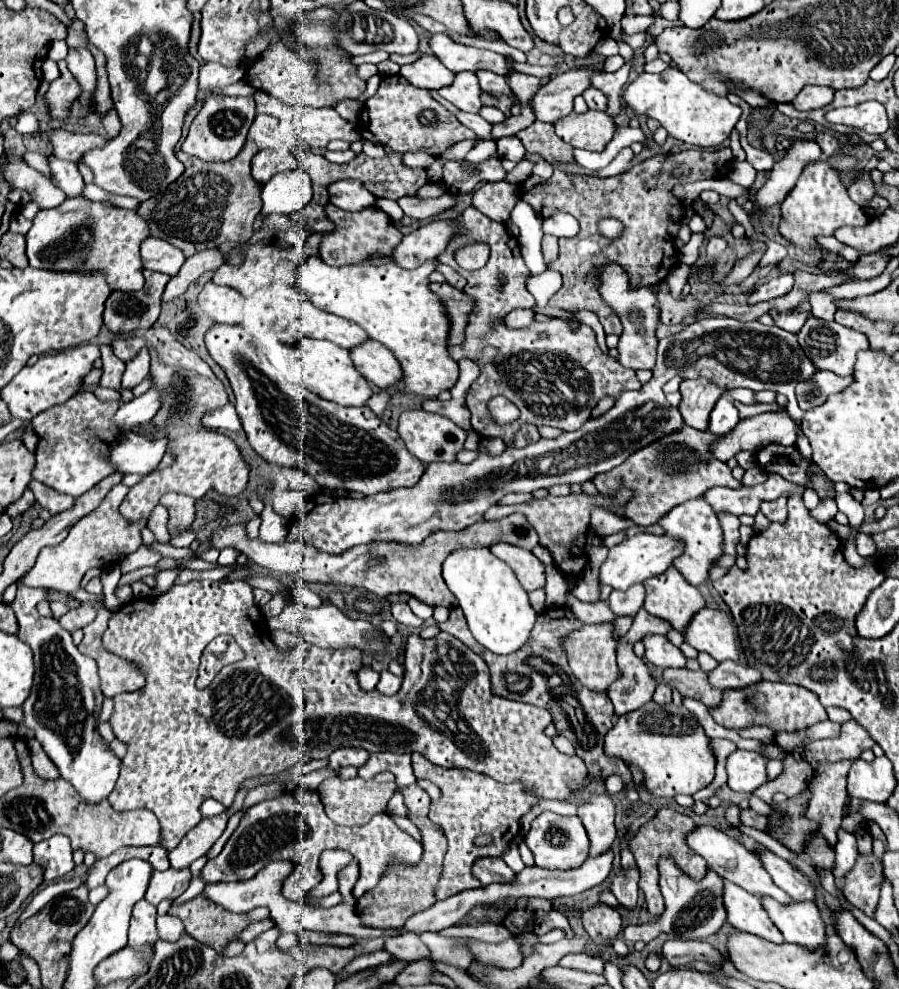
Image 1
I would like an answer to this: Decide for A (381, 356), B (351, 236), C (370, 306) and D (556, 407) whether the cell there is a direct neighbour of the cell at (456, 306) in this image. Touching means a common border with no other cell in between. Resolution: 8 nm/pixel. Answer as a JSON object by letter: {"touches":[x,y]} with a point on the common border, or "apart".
{"A":"apart","B":"apart","C":{"touches":[444,310]},"D":{"touches":[467,318]}}

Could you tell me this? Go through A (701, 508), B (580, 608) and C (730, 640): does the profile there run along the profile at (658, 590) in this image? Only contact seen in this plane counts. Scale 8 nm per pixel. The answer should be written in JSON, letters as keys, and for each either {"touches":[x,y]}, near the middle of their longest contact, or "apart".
{"A":{"touches":[683,576]},"B":"apart","C":{"touches":[691,618]}}

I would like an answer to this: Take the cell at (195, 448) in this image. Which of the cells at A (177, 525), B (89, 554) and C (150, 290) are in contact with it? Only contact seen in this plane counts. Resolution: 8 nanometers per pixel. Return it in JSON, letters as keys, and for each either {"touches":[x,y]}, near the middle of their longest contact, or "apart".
{"A":{"touches":[178,493]},"B":{"touches":[125,517]},"C":{"touches":[135,332]}}

